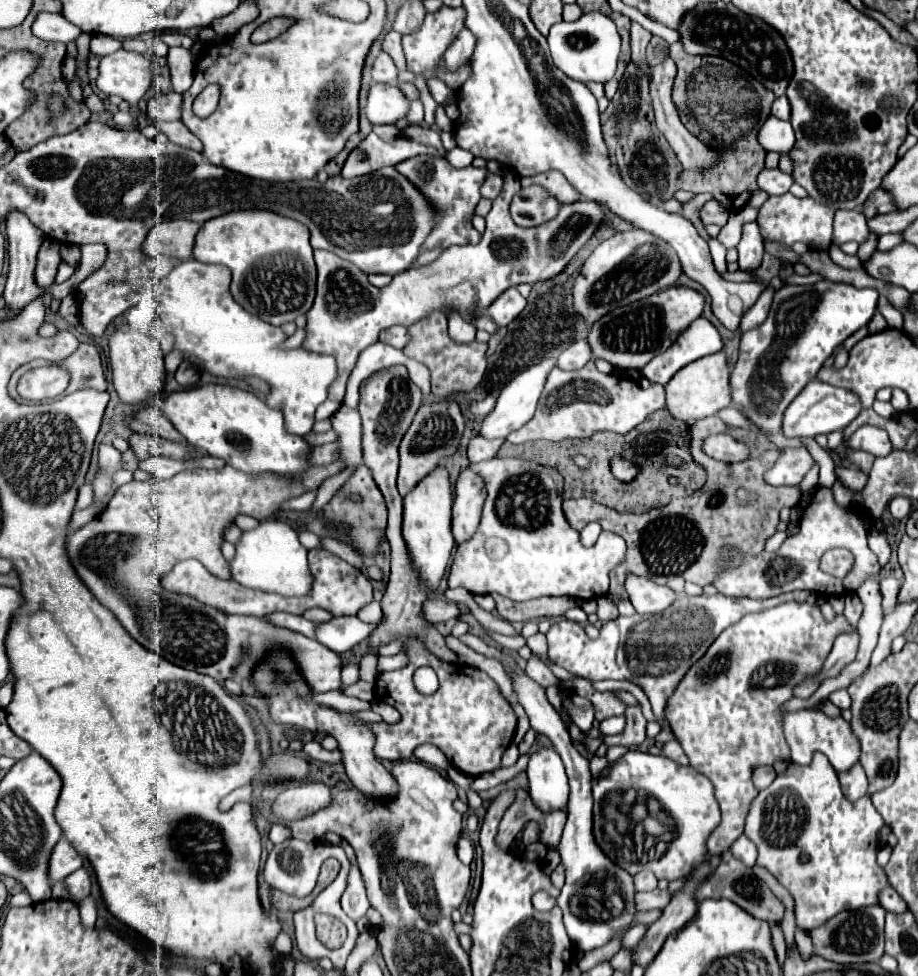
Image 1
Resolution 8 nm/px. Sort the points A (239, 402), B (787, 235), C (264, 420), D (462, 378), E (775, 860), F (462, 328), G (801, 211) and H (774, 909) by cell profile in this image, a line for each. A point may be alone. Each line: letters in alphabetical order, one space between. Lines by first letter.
A C
B G
D
E
F
H

